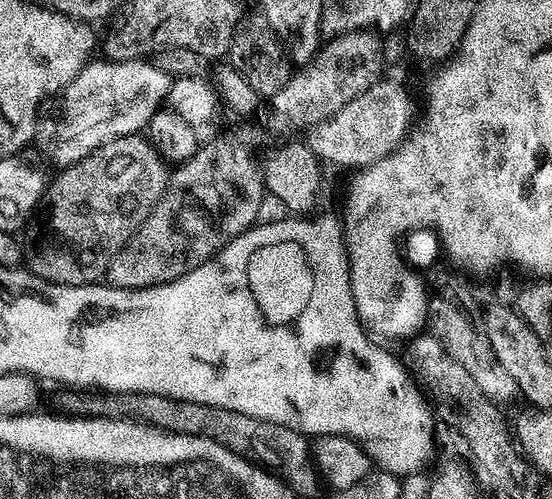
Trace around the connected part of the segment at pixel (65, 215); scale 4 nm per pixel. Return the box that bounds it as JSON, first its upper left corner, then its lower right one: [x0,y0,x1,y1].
[22,134,170,286]

